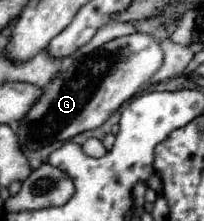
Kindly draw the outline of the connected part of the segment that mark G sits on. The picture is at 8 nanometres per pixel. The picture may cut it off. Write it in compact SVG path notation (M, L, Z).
M148 33L116 37L100 49L80 55L72 67L50 81L44 95L18 125L18 139L26 151L46 147L54 141L66 141L82 131L100 127L122 103L134 97L160 69L164 53L160 41Z

